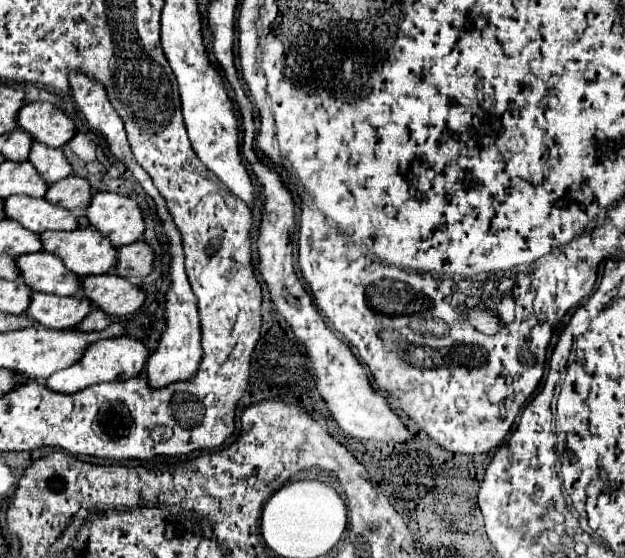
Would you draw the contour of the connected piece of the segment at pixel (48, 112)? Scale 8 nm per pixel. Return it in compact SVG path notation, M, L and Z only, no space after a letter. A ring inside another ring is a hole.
M35 101L23 105L17 121L21 129L33 135L35 141L49 147L63 147L75 135L75 123L49 101Z

